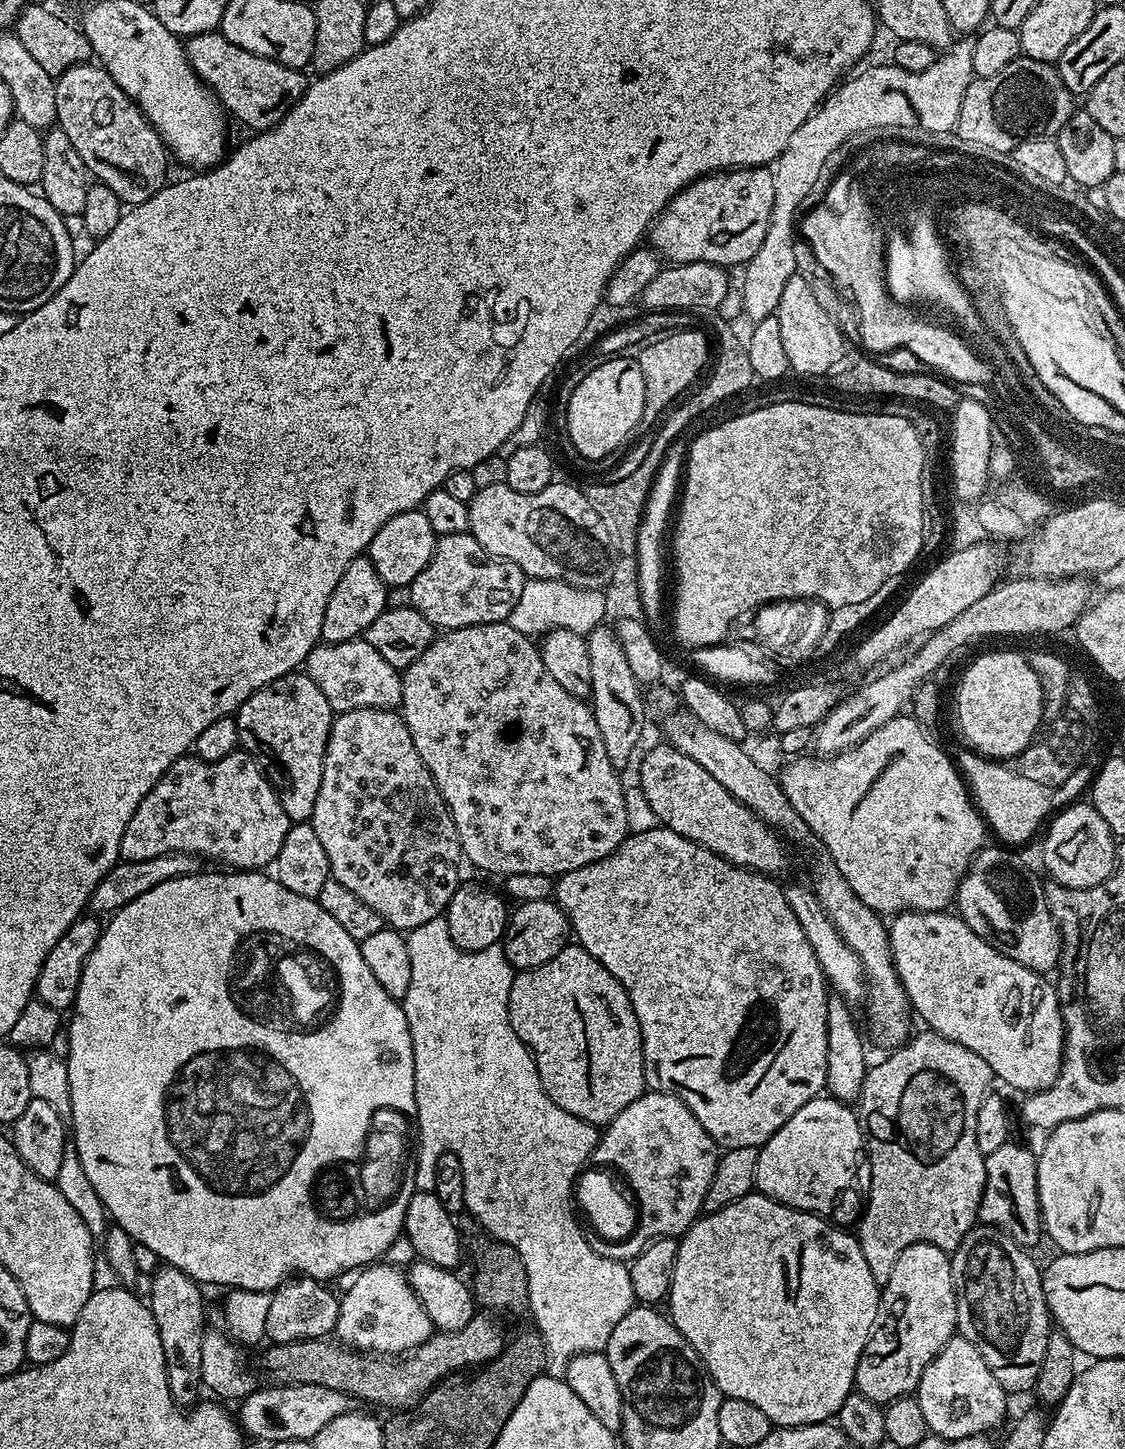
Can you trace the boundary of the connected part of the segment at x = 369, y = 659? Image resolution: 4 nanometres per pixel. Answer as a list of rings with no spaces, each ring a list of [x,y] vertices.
[[[357,638],[337,644],[319,643],[305,658],[303,671],[312,679],[314,686],[326,694],[333,713],[349,712],[355,708],[399,709],[402,698],[401,673],[370,642]]]

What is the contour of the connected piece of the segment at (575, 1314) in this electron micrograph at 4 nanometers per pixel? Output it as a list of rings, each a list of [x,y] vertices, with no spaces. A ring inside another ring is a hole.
[[[435,916],[430,922],[422,922],[422,926],[413,928],[407,933],[406,939],[410,950],[410,990],[406,990],[402,1003],[414,1046],[414,1102],[416,1103],[419,1155],[435,1158],[441,1156],[443,1152],[449,1152],[458,1158],[458,1162],[462,1162],[462,1186],[467,1215],[475,1220],[477,1225],[492,1239],[509,1244],[522,1258],[522,1266],[526,1266],[528,1275],[527,1307],[532,1308],[532,1316],[536,1319],[535,1331],[539,1332],[541,1338],[544,1339],[547,1375],[563,1377],[564,1371],[568,1368],[568,1361],[573,1360],[578,1354],[604,1352],[610,1342],[610,1334],[614,1334],[614,1326],[618,1326],[618,1322],[622,1322],[622,1318],[626,1318],[626,1314],[637,1303],[634,1286],[630,1286],[628,1264],[625,1261],[606,1258],[598,1254],[593,1241],[586,1235],[574,1211],[574,1185],[580,1173],[592,1160],[592,1151],[596,1149],[598,1139],[597,1125],[587,1124],[582,1118],[574,1118],[574,1114],[566,1114],[566,1110],[562,1110],[562,1106],[558,1106],[546,1094],[538,1078],[536,1060],[532,1057],[532,1052],[522,1042],[522,1038],[514,1034],[514,1026],[510,1026],[508,991],[512,985],[514,969],[505,958],[500,944],[486,946],[486,950],[477,952],[462,950],[454,946],[443,916]]]

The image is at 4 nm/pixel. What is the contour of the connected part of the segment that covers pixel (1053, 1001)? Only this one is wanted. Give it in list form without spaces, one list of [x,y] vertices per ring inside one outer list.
[[[951,911],[942,912],[897,912],[891,917],[888,924],[888,937],[890,938],[890,950],[894,958],[896,972],[908,994],[909,1005],[914,1009],[915,1015],[925,1020],[927,1027],[933,1032],[942,1034],[942,1038],[950,1038],[950,1042],[958,1042],[958,1046],[966,1046],[966,1050],[974,1050],[978,1058],[986,1061],[990,1066],[993,1077],[1012,1088],[1017,1088],[1020,1094],[1043,1092],[1060,1077],[1060,1065],[1064,1063],[1064,1018],[1060,1013],[1060,1000],[1056,997],[1056,990],[1051,979],[1045,978],[1041,973],[1030,970],[1014,958],[1002,954],[990,942],[986,942],[974,930],[970,930],[968,922],[959,914]]]

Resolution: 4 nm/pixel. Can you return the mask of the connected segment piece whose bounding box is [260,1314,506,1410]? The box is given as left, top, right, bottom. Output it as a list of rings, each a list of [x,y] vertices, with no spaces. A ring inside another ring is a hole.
[[[477,1314],[458,1331],[436,1332],[422,1346],[402,1357],[353,1350],[332,1338],[299,1340],[289,1344],[272,1344],[260,1356],[260,1368],[273,1385],[309,1383],[328,1386],[353,1399],[388,1406],[390,1410],[415,1407],[424,1395],[450,1373],[467,1364],[482,1366],[495,1360],[506,1343],[501,1326]]]

